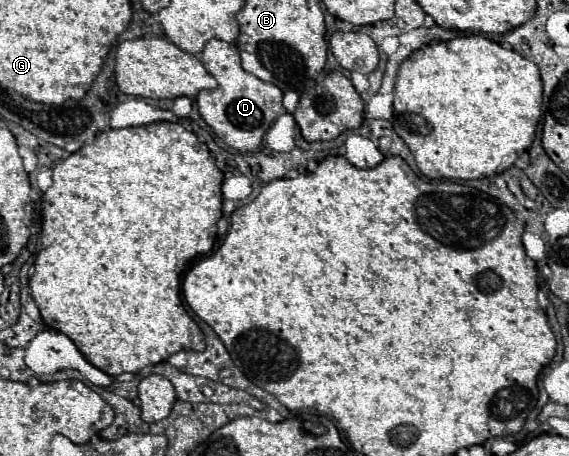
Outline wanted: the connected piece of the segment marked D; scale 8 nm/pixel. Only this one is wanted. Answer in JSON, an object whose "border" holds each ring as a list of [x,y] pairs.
{"border":[[[210,39],[202,51],[202,63],[216,79],[216,89],[202,89],[196,95],[196,107],[204,121],[214,129],[214,133],[232,149],[238,151],[254,151],[266,131],[270,129],[270,123],[282,115],[282,91],[274,87],[272,83],[266,83],[240,67],[238,51],[232,43]]]}

